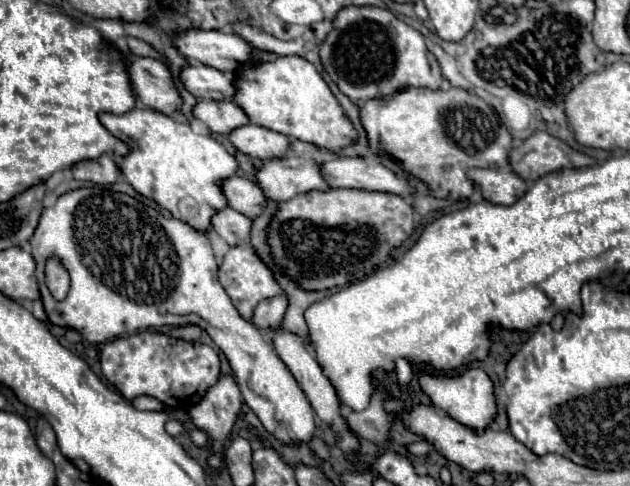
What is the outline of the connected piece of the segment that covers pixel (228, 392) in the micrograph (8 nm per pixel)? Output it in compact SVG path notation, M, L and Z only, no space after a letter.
M232 373L220 375L220 379L206 391L204 399L188 411L192 423L206 431L212 443L212 457L210 465L220 467L222 465L222 447L224 441L238 419L242 407L242 393Z

